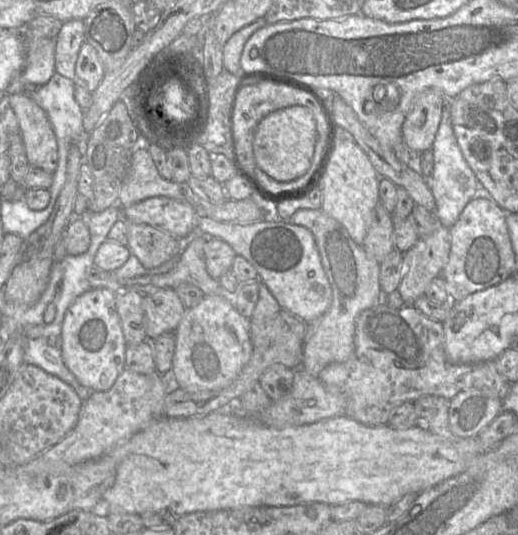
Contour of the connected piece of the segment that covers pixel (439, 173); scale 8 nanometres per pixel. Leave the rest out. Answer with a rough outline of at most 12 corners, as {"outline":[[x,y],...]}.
{"outline":[[447,103],[427,181],[449,229],[480,185],[457,143]]}

